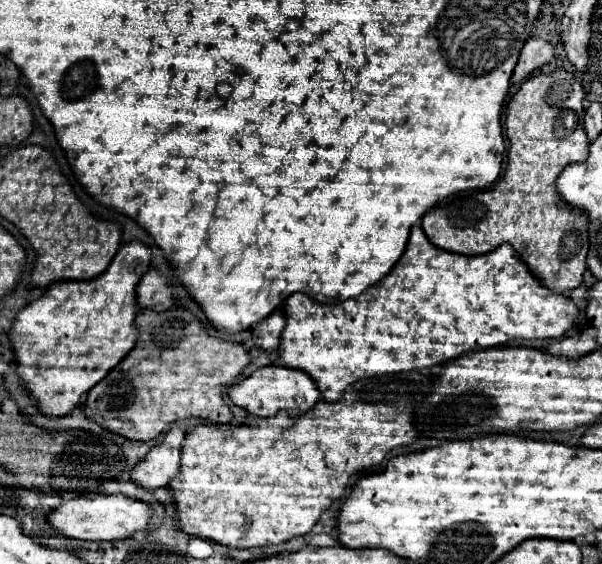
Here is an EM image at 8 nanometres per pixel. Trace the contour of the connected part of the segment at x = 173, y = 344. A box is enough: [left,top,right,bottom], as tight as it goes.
[87,307,251,441]

